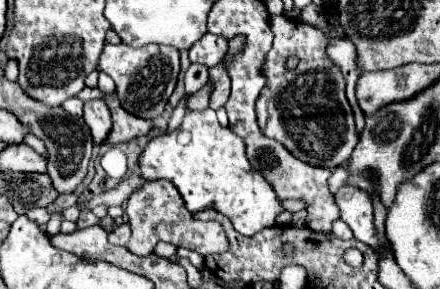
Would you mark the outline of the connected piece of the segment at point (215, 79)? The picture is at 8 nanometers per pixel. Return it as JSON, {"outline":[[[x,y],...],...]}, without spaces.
{"outline":[[[225,62],[209,68],[209,82],[211,82],[211,102],[209,106],[213,110],[219,110],[227,104],[227,98],[229,98],[229,90],[231,90],[231,84],[229,84],[229,76],[225,72]]]}

